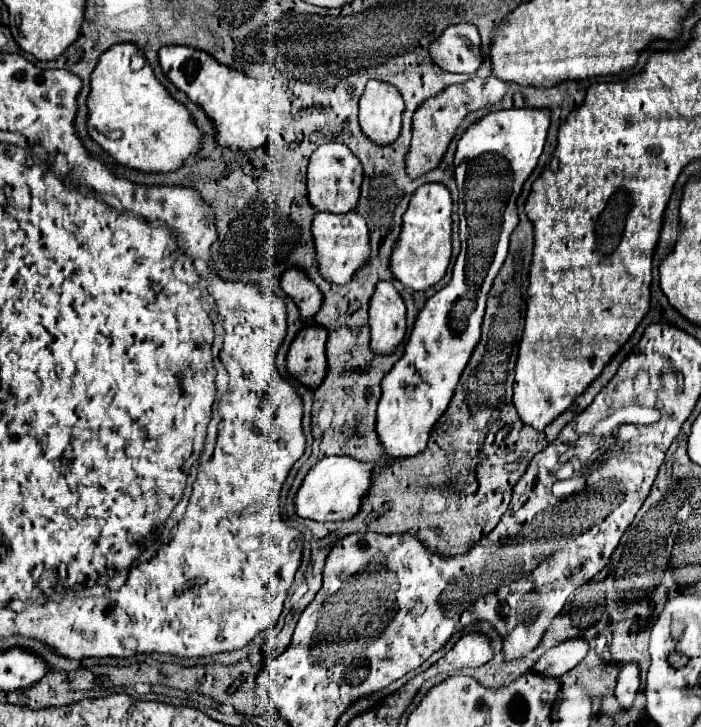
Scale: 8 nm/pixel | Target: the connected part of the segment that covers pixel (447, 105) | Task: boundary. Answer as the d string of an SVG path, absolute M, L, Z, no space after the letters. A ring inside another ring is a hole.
M489 75L487 79L471 77L471 79L465 81L465 83L449 85L449 87L443 89L441 93L437 93L437 95L433 95L433 97L425 99L425 101L417 107L417 111L415 111L415 115L413 115L413 127L411 127L413 139L411 139L409 151L407 151L407 155L405 155L407 175L409 175L411 179L417 179L417 177L421 177L421 175L433 171L433 169L441 163L441 159L443 159L443 155L445 155L445 151L447 151L447 147L449 147L449 143L451 143L451 139L453 139L457 127L461 125L463 117L465 117L467 113L475 111L475 109L497 105L497 103L503 99L505 93L507 93L507 83L503 83L501 79Z

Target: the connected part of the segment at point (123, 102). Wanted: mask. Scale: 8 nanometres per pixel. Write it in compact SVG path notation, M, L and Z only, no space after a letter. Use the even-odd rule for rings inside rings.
M117 43L101 55L91 73L91 95L87 99L89 135L121 165L139 171L169 173L179 169L189 157L197 157L203 131L195 125L189 109L175 101L155 77L149 63L139 71L131 69L131 55L135 51L135 43ZM113 129L123 131L123 139L107 139L105 131Z

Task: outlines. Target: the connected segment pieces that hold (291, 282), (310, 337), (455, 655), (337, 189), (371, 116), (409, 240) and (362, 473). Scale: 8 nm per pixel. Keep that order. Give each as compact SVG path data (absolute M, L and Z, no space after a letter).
M291 267L281 277L283 291L299 305L303 319L311 319L323 303L323 293L317 283L313 283L301 269Z
M321 325L305 327L291 345L291 355L287 361L289 373L311 389L317 389L327 375L327 329Z
M473 631L473 633L463 635L455 643L455 647L451 651L447 651L447 655L443 659L439 659L435 665L431 665L419 677L425 681L429 675L433 677L437 673L455 673L465 667L479 667L479 665L485 665L491 657L493 657L493 647L491 647L489 637Z
M325 143L313 151L307 169L307 187L309 187L309 201L315 207L315 211L329 211L329 213L353 211L359 201L361 183L363 183L361 161L347 145Z
M371 79L359 99L359 125L373 143L391 145L401 133L401 93L383 81Z
M443 183L421 185L403 215L403 235L391 255L393 275L409 289L423 291L443 279L451 259L451 193Z
M349 455L323 457L311 467L295 497L297 513L303 519L313 519L313 521L353 519L359 513L363 499L369 497L373 485L373 471L375 471L375 463L363 463Z

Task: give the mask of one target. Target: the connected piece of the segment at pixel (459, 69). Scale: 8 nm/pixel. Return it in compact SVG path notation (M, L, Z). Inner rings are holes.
M457 23L431 39L429 55L443 71L473 75L481 65L479 45L477 27L471 23Z

